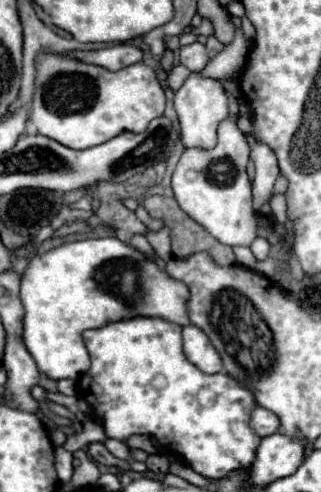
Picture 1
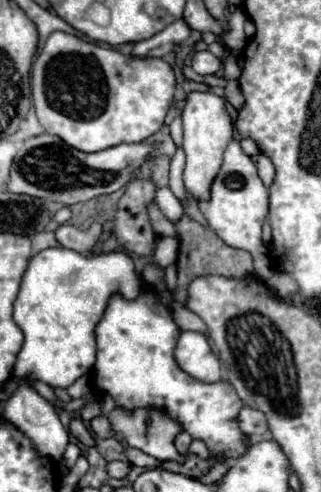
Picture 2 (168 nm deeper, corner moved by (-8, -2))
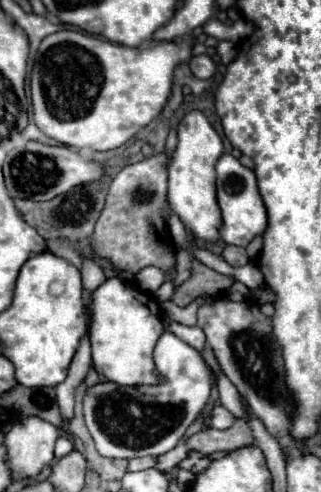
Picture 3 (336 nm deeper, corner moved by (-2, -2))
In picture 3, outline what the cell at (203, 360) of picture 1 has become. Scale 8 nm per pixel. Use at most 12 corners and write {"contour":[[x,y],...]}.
{"contour":[[172,332],[156,344],[166,384],[86,390],[102,456],[166,454],[204,410],[212,378]]}

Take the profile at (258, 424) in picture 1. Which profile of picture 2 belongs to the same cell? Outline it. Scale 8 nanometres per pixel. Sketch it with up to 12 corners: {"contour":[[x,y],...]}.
{"contour":[[242,408],[238,424],[246,436],[268,432],[264,414],[254,408]]}

